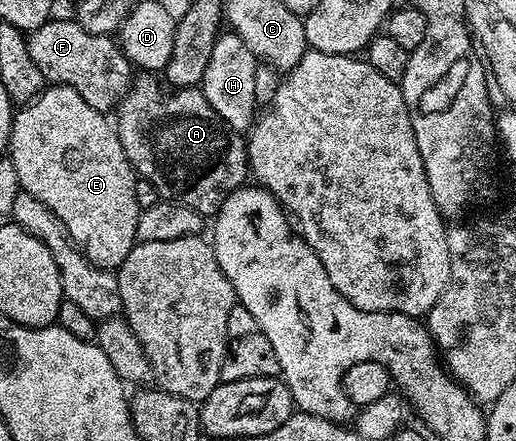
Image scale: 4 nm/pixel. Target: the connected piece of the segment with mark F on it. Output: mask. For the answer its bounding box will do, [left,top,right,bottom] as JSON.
[26,18,132,114]

